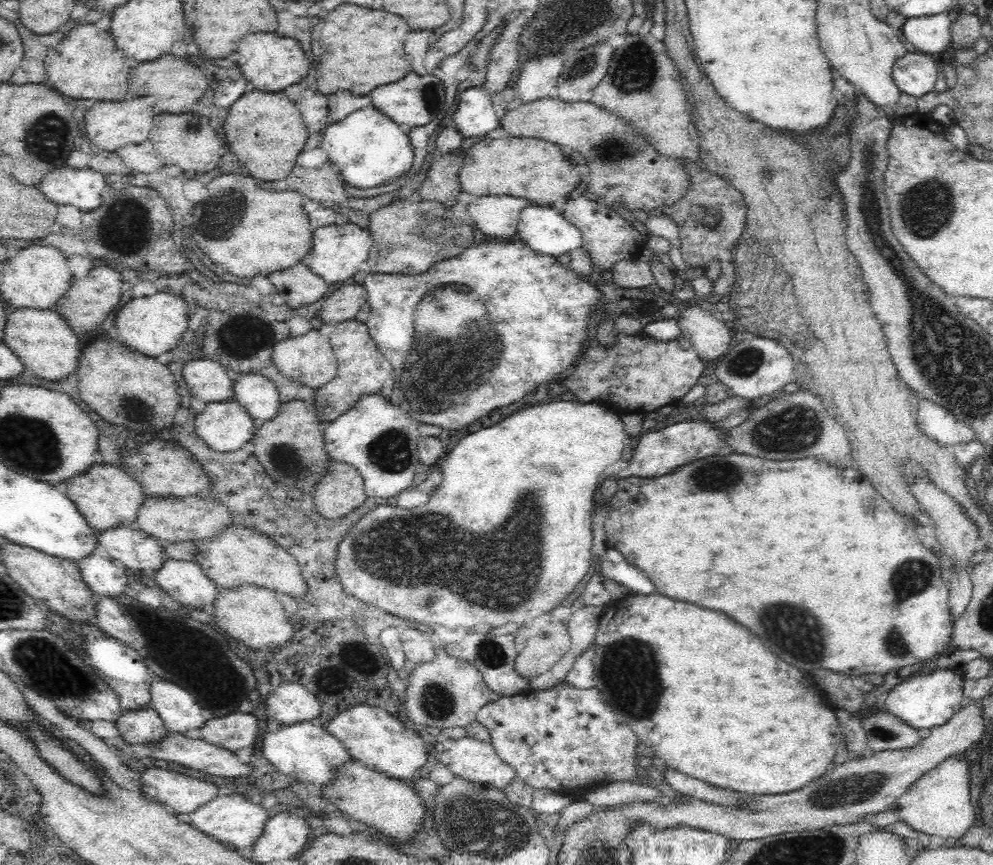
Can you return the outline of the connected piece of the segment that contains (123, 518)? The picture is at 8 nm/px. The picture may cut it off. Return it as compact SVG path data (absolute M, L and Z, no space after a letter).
M104 462L96 463L90 467L90 472L72 478L66 485L70 500L96 533L118 527L135 527L138 512L146 504L147 496L142 486L120 466Z

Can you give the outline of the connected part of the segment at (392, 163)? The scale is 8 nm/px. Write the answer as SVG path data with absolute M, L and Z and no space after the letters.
M372 104L349 114L344 120L327 126L321 138L322 150L333 167L344 174L348 190L372 188L403 178L412 166L414 151L404 127L375 109Z

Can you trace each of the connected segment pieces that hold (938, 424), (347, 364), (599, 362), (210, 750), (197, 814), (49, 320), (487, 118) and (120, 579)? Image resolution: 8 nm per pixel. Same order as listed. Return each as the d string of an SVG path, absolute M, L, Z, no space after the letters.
M924 398L917 406L917 421L928 438L950 448L955 444L976 441L975 430L958 420L950 411Z
M356 320L342 321L333 325L327 333L337 358L337 373L328 384L315 391L313 399L317 417L324 425L354 408L363 396L380 395L390 400L395 385L393 366L376 348L366 323Z
M620 334L618 342L612 350L604 350L600 344L590 342L588 350L584 352L584 358L580 360L584 364L578 364L574 368L574 374L564 380L568 392L578 396L580 403L600 403L615 411L617 415L622 413L640 413L658 411L667 404L677 404L678 400L686 396L691 388L698 382L698 378L704 372L703 361L694 350L692 343L683 335L671 341L654 340L648 335L624 336Z
M168 732L167 737L154 745L149 752L154 759L178 762L182 766L206 772L209 776L240 778L252 772L253 763L242 764L230 749Z
M220 794L203 804L198 810L191 812L189 824L216 841L221 841L231 848L242 849L252 847L256 838L262 834L262 828L264 828L268 817L264 807L252 803L248 798L242 798L236 794L232 794L232 796Z
M25 308L7 314L3 342L18 356L25 368L44 380L60 382L75 375L80 364L83 347L77 335L56 310Z
M470 86L459 96L457 110L454 113L456 129L464 138L487 134L497 127L500 119L484 87Z
M90 555L77 562L84 582L97 597L110 597L131 593L128 588L125 570L114 565L113 561Z

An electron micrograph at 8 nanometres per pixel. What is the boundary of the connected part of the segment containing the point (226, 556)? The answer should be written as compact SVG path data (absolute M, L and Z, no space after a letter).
M244 525L226 527L214 540L204 540L198 542L197 556L195 560L201 566L201 569L217 584L220 589L240 588L243 584L252 584L260 588L264 587L274 591L279 596L286 595L288 598L301 599L306 596L309 586L302 576L301 568L297 563L296 557L282 549L272 538L260 533L259 531L249 529Z

